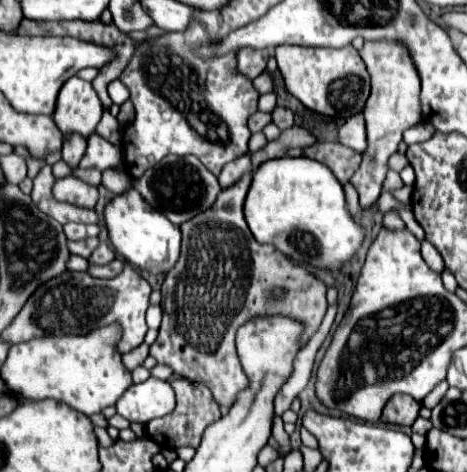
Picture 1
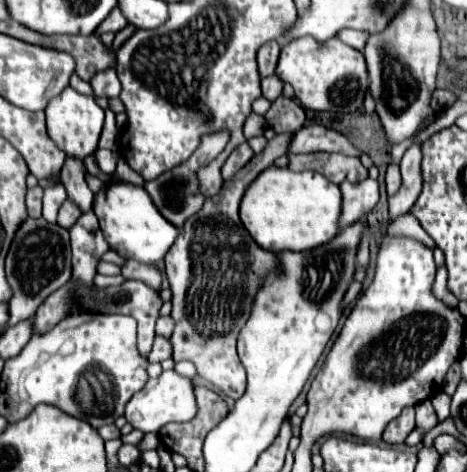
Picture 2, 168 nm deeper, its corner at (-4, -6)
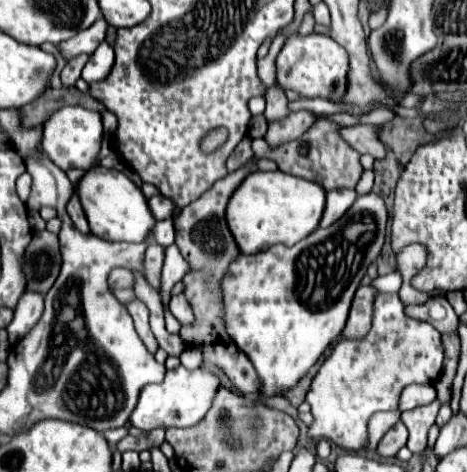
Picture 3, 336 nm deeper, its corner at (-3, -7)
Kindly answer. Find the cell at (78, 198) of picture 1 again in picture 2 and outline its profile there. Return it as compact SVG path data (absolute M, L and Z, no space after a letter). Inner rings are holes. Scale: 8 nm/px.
M66 200L58 212L58 224L64 228L70 228L80 216L82 216L82 210L72 200Z

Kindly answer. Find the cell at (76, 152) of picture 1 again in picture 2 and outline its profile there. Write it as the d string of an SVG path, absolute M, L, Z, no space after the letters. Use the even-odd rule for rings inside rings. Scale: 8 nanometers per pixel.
M68 156L62 172L60 172L60 182L64 184L68 198L80 206L82 212L88 212L94 202L94 194L86 184L86 166L84 160L76 156Z

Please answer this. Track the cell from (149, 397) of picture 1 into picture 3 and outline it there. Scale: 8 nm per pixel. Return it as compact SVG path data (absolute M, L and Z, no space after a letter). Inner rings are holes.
M179 365L173 371L167 371L165 379L155 385L147 385L141 391L139 403L131 415L131 423L139 429L151 431L157 427L193 427L199 423L205 413L209 411L215 391L219 389L219 377L203 367L197 367L193 371Z

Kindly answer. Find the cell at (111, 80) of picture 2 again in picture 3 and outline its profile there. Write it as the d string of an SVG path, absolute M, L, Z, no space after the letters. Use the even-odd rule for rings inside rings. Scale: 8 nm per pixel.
M103 41L103 43L95 49L95 53L89 57L87 65L83 67L83 75L81 75L81 77L83 77L87 83L95 83L95 81L105 79L105 77L109 75L111 67L113 67L113 59L115 59L113 47L111 47L107 41Z

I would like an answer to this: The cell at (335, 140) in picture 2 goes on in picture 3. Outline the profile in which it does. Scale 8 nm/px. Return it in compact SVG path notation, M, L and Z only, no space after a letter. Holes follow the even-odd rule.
M355 125L341 131L343 139L359 153L369 153L375 159L385 157L385 145L379 139L381 125Z

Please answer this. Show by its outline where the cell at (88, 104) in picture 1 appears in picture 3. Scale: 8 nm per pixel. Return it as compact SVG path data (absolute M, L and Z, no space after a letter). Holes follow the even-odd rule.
M63 105L53 113L49 121L43 123L43 151L51 157L51 161L67 171L71 167L85 169L97 163L103 141L103 125L97 111L89 111L81 105Z

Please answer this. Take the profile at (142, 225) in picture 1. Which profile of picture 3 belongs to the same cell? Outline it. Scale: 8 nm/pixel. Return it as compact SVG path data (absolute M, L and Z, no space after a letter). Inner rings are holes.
M93 165L79 179L75 193L79 195L81 207L87 215L93 235L105 241L127 241L127 243L141 243L147 239L147 235L149 237L153 235L151 229L155 225L155 217L147 207L147 199L141 193L141 189L121 171Z

